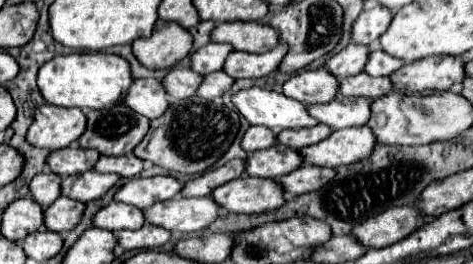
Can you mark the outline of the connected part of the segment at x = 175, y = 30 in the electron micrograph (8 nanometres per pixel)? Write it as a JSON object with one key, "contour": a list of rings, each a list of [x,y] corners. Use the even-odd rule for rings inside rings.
{"contour":[[[157,21],[157,27],[149,39],[137,39],[133,53],[149,69],[175,67],[193,47],[193,37],[177,23]]]}

